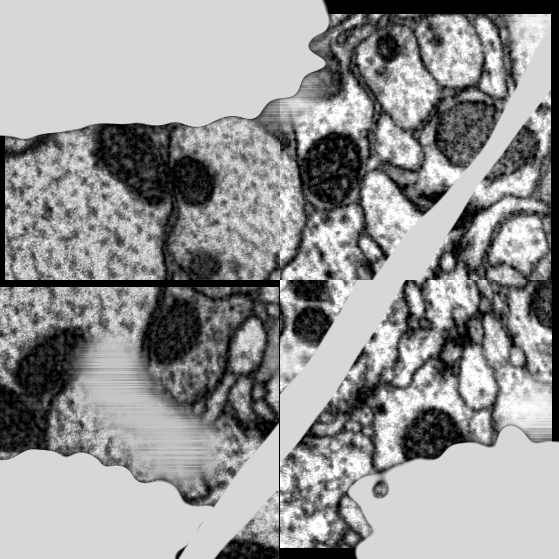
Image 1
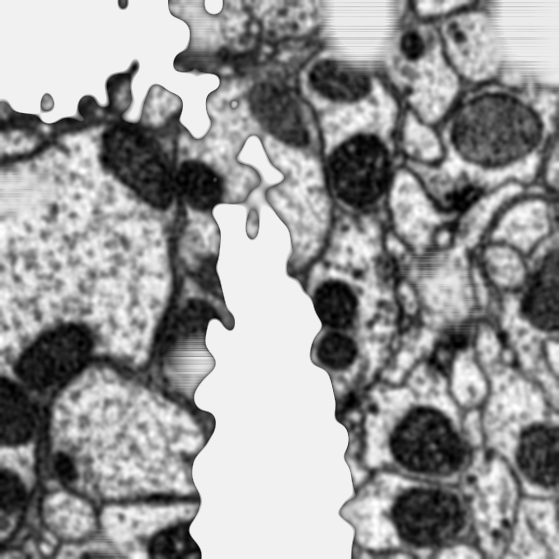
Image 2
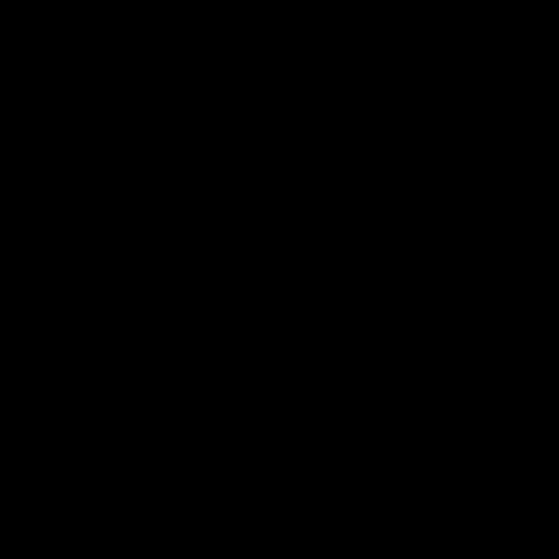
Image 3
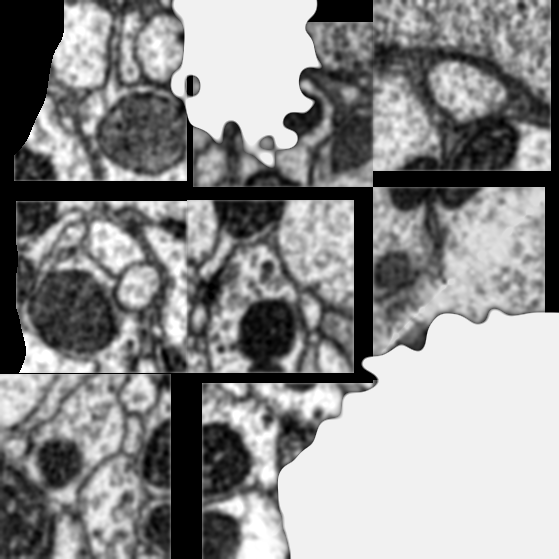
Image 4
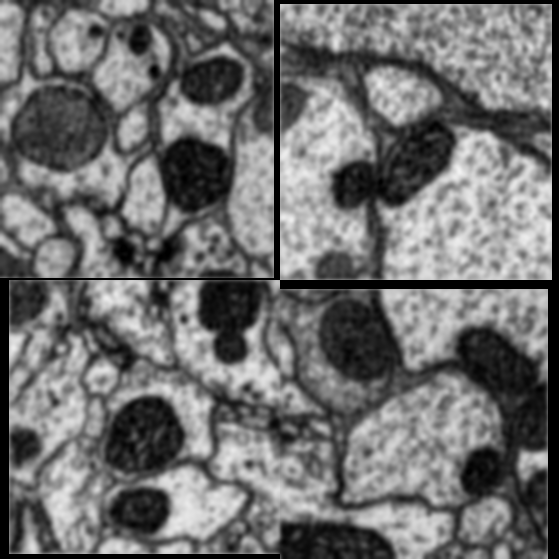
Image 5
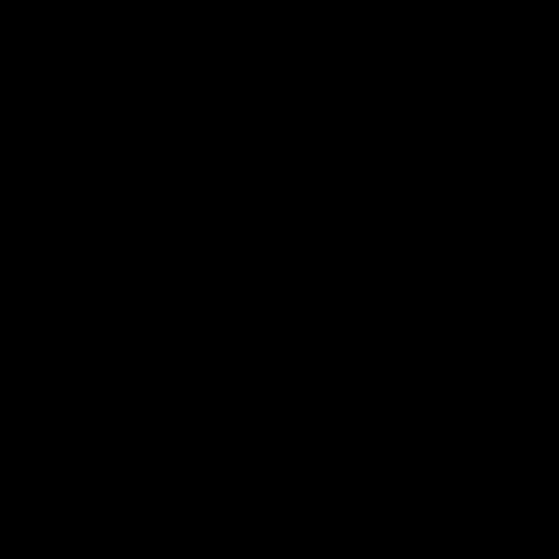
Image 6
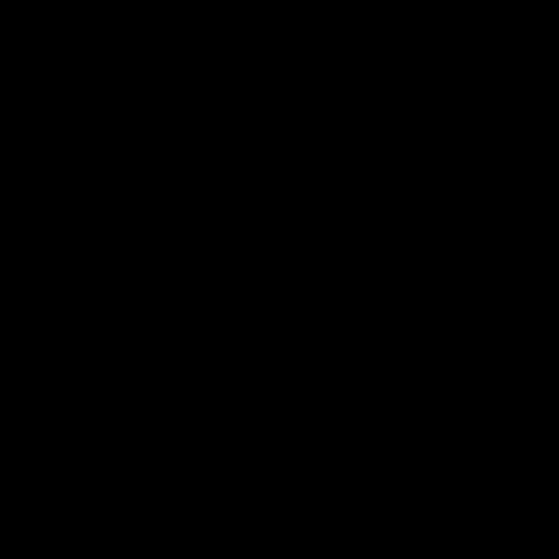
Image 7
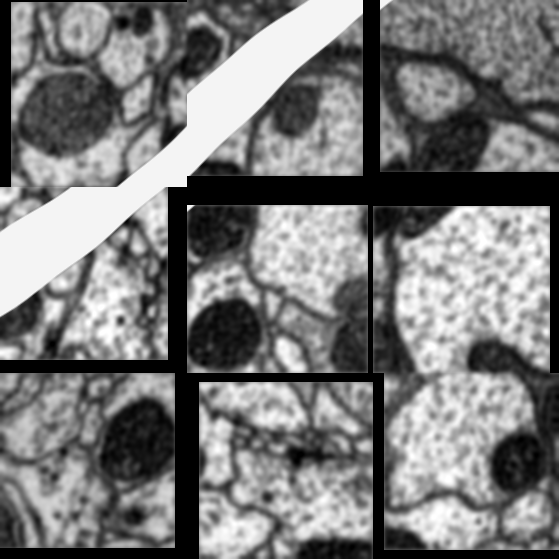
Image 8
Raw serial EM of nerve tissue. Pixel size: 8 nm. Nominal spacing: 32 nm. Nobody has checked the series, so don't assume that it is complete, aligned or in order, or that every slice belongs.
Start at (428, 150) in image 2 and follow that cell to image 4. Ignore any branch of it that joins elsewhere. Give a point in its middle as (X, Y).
(210, 167)

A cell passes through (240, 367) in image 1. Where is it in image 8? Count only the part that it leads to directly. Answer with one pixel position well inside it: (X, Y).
(289, 354)

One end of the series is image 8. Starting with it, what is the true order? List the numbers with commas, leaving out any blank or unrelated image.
8, 5, 4, 2, 1

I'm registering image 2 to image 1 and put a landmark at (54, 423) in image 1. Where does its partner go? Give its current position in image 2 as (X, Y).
(58, 418)

